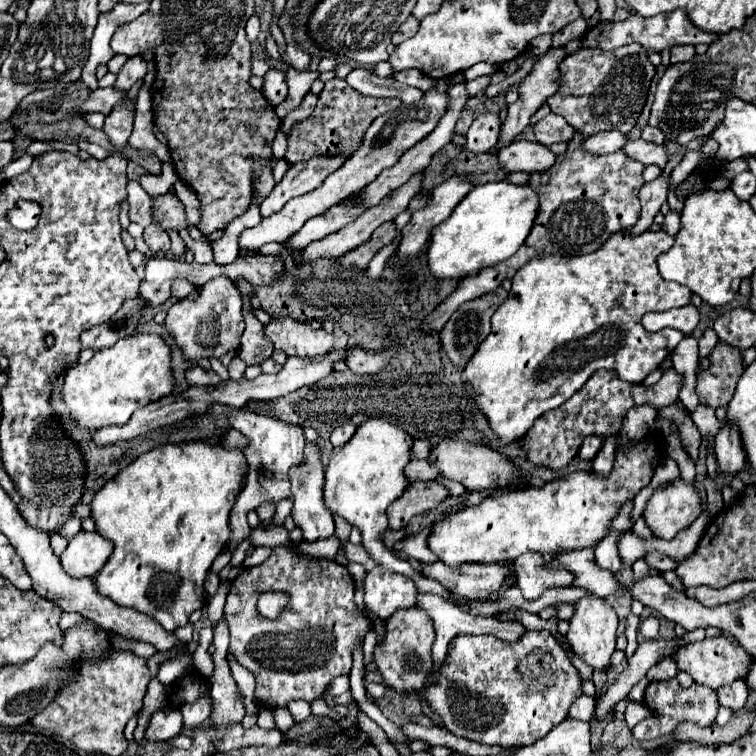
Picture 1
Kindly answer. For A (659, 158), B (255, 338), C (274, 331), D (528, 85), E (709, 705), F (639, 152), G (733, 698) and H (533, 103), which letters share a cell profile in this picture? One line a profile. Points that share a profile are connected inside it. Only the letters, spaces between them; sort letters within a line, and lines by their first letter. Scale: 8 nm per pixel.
A F
B
C
D H
E
G

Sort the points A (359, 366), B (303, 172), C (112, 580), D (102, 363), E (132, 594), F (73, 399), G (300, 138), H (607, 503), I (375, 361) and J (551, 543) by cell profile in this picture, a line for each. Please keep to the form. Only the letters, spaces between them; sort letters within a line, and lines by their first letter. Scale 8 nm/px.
A I
B
C E
D F
G
H J

